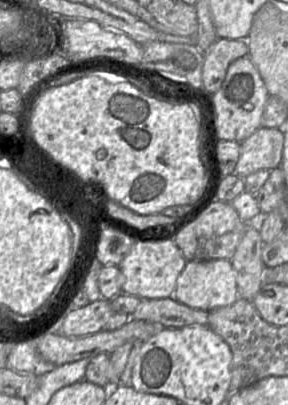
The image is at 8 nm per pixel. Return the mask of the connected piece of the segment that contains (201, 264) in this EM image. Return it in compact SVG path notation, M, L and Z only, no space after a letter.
M231 260L188 261L177 278L172 298L181 304L207 312L234 304L238 299L237 272Z

